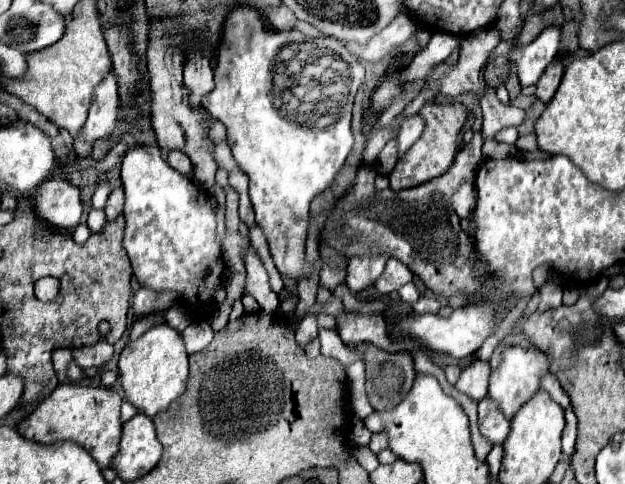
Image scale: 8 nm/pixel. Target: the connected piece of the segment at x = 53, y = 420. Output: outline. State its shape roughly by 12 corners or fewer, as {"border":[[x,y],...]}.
{"border":[[66,382],[18,432],[66,440],[110,468],[120,448],[116,390]]}

